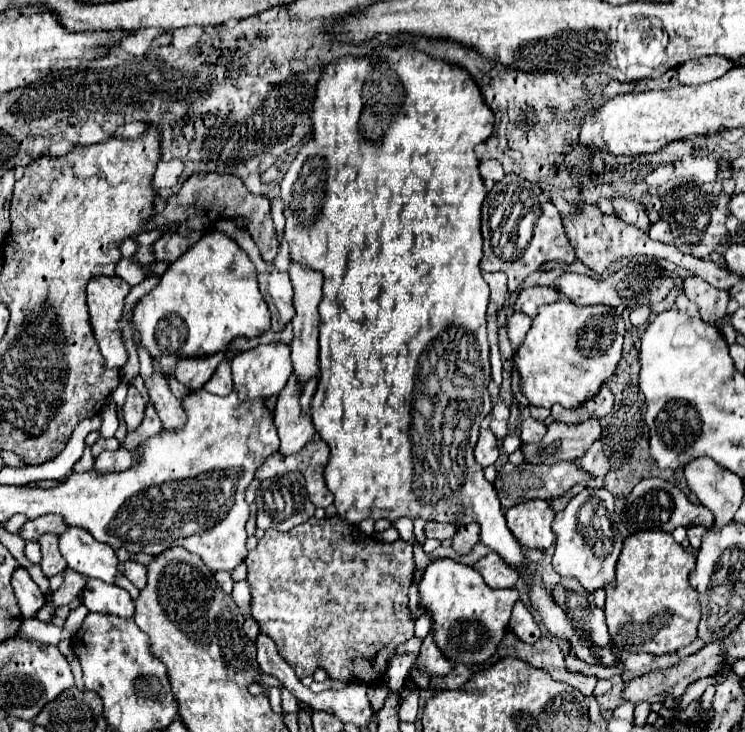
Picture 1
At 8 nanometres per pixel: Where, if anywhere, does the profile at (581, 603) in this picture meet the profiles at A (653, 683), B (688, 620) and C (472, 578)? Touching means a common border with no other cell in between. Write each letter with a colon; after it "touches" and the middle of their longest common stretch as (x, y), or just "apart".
A: apart
B: touches (607, 628)
C: apart

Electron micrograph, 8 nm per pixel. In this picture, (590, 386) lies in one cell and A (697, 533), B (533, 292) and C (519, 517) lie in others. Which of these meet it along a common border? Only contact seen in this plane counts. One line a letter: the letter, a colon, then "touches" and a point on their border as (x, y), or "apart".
A: apart
B: touches (544, 305)
C: apart

